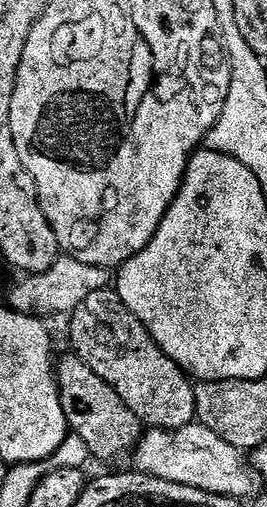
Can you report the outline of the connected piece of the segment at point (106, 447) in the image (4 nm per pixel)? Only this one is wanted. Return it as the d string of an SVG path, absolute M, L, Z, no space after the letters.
M68 355L58 358L55 378L70 432L85 439L85 447L89 447L96 462L115 461L134 450L141 436L141 422L137 415L133 415L133 411L129 411L129 407L125 407L125 403L121 403L121 395L117 395L117 391L113 391L113 387L109 387L101 375L93 375L93 371L89 371L80 357Z

